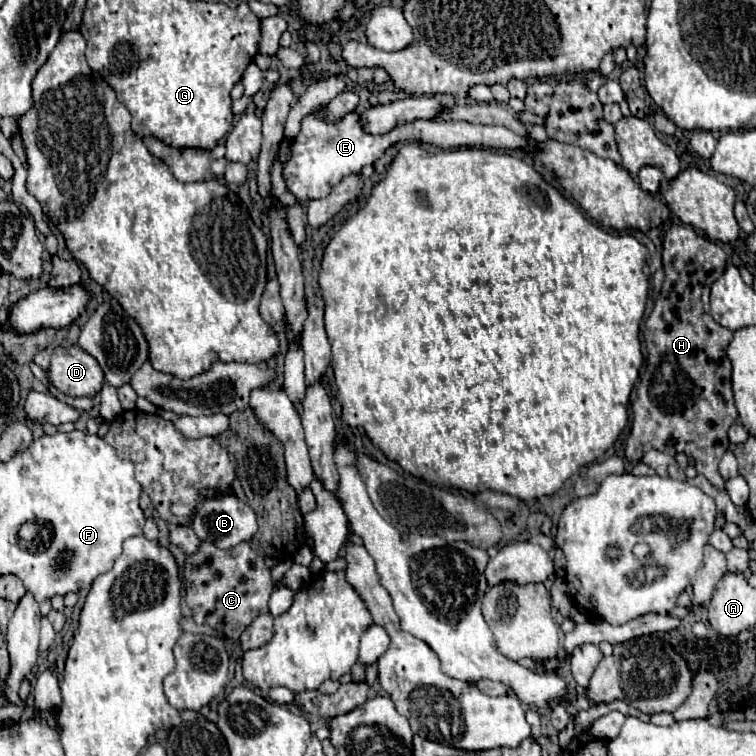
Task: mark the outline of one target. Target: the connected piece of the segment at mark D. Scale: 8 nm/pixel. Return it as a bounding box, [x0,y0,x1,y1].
[48,346,104,398]

